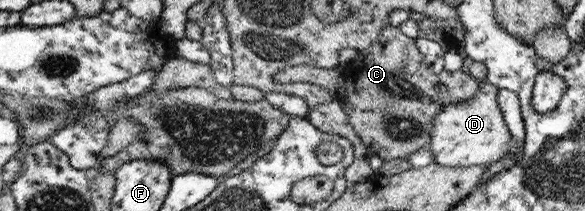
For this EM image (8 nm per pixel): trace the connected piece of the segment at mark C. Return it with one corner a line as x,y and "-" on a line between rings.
386,24
371,47
360,50
358,57
349,66
351,70
354,68
354,74
346,80
344,88
346,100
351,105
351,110
348,111
349,123
367,146
369,154
379,155
384,161
407,159
418,149
429,145
438,113
447,105
471,99
480,88
477,78
461,70
444,70
438,74
431,71
425,56
418,50
416,39
403,35
399,28
390,24

